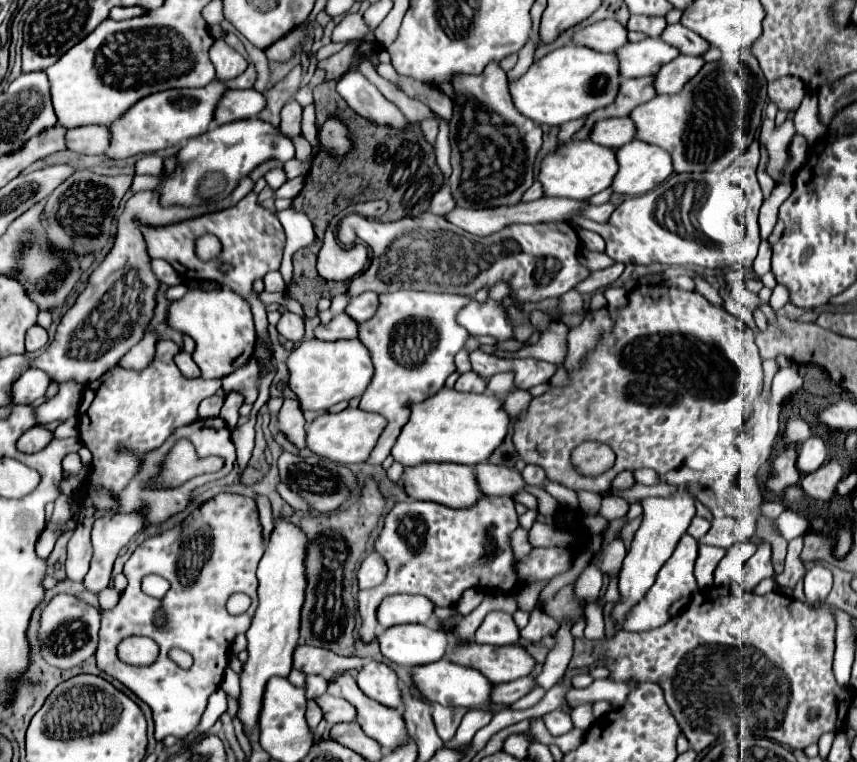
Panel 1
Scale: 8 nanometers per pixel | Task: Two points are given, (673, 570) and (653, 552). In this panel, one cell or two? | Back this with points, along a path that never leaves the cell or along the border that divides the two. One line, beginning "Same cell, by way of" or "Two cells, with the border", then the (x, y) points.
Two cells, with the border (623, 627), (633, 608), (643, 601), (645, 594), (648, 594), (648, 591), (654, 586), (659, 570), (673, 555), (680, 540)

